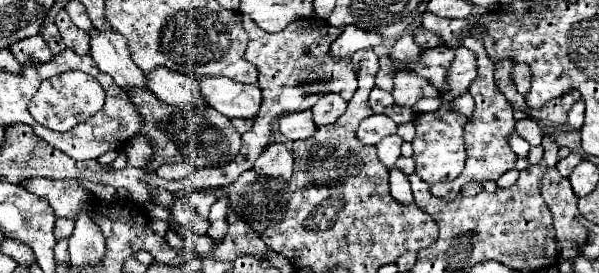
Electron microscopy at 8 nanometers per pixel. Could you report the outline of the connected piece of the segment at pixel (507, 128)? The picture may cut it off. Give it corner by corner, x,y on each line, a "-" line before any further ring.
472,25
470,31
466,33
462,45
468,47
470,51
476,53
478,57
478,75
476,79
470,83
468,93
474,97
476,107
472,117
466,121
464,125
464,143
466,143
466,165
462,169
462,175
458,175
458,179
452,179
448,183
434,183
430,185
430,193
444,197
444,199
454,199
458,195
458,191
462,189
464,183
468,181
496,181
500,175
504,175
506,171
514,169
516,163
516,155
510,149
508,143
508,135
514,133
514,117
512,117
512,105
508,103
508,99
500,93
500,89
496,87
494,81
494,61
490,57
486,57
486,49
482,47
482,27

